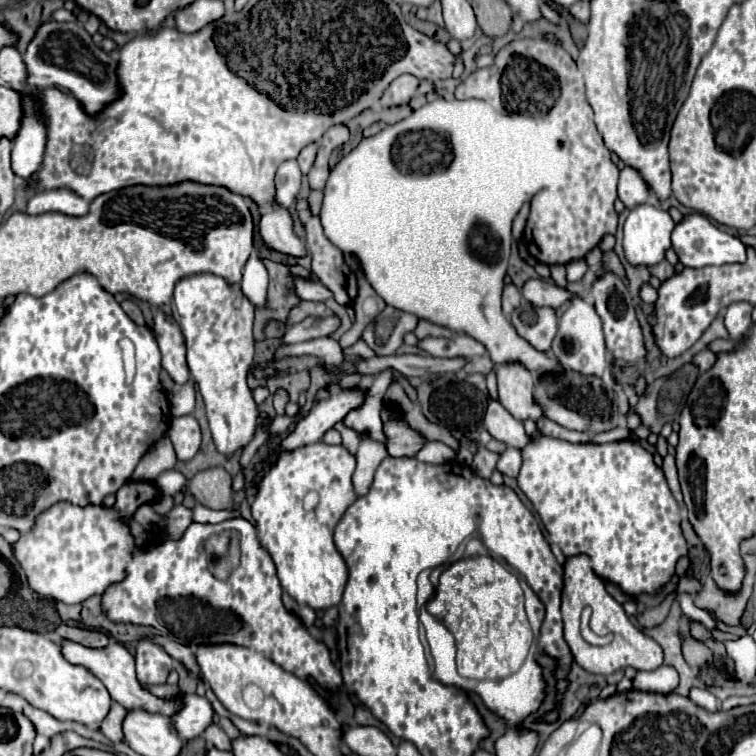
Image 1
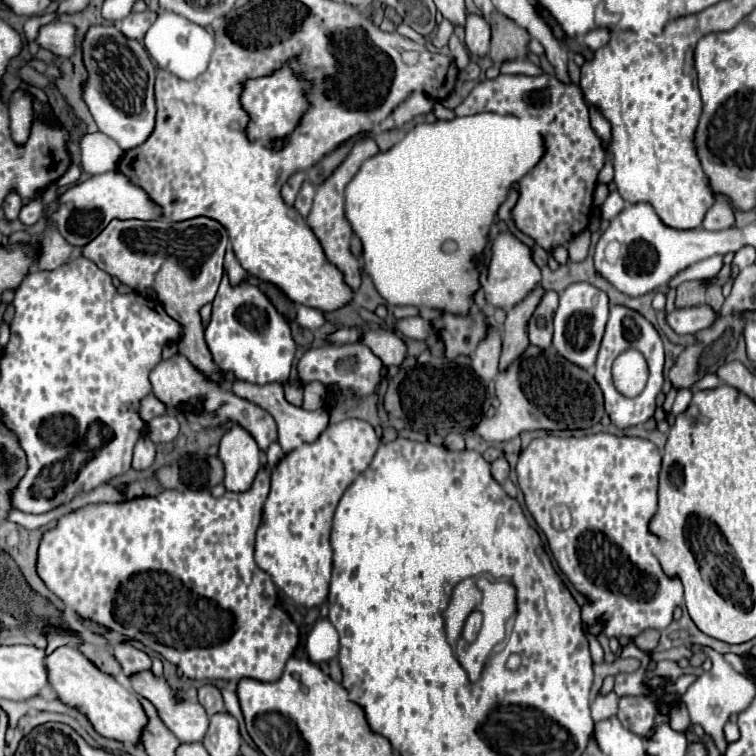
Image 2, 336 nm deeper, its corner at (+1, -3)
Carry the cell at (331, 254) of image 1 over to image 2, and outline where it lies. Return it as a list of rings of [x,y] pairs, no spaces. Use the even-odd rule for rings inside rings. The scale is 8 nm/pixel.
[[[364,137],[360,141],[354,143],[350,155],[332,171],[332,175],[320,183],[316,187],[316,195],[314,195],[314,205],[312,205],[312,211],[310,215],[306,217],[306,223],[308,227],[314,231],[314,235],[318,237],[324,253],[326,253],[326,259],[328,263],[336,265],[342,275],[344,275],[344,283],[356,291],[360,287],[360,267],[358,267],[358,261],[356,257],[350,253],[350,237],[352,237],[352,229],[348,227],[348,221],[344,219],[344,187],[348,183],[348,179],[352,179],[352,175],[356,175],[356,171],[360,169],[360,163],[364,163],[364,159],[372,157],[378,153],[378,145],[372,137]]]

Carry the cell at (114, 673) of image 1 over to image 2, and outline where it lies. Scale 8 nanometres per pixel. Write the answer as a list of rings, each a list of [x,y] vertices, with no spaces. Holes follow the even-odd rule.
[[[140,671],[130,675],[130,683],[132,689],[138,697],[148,699],[156,709],[160,719],[164,721],[164,725],[182,741],[182,743],[194,743],[194,741],[202,741],[202,737],[206,735],[208,729],[208,715],[204,711],[204,707],[200,703],[192,703],[188,699],[178,699],[174,689],[168,685],[166,677],[156,677],[152,671]]]

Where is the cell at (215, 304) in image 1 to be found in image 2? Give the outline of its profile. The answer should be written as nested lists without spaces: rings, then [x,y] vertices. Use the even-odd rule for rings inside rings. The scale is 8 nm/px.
[[[232,425],[218,445],[218,457],[226,467],[224,487],[228,491],[250,489],[258,469],[260,469],[260,449],[254,437],[240,425]]]

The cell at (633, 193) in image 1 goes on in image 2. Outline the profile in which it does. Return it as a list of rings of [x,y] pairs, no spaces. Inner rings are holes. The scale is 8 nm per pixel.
[[[612,191],[610,195],[608,195],[608,199],[604,201],[604,205],[602,205],[602,217],[604,219],[614,219],[622,209],[624,209],[624,199],[620,197],[620,193],[618,191]]]

